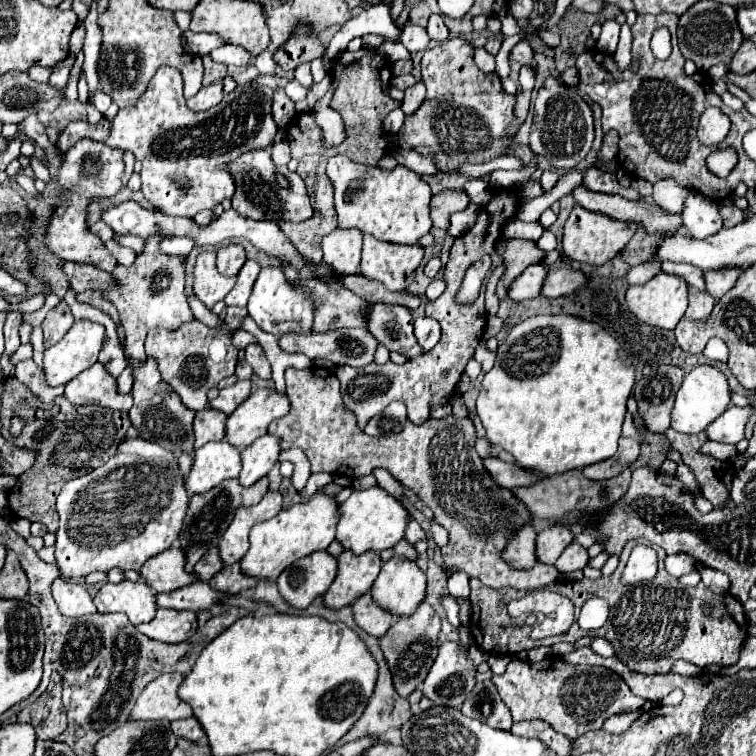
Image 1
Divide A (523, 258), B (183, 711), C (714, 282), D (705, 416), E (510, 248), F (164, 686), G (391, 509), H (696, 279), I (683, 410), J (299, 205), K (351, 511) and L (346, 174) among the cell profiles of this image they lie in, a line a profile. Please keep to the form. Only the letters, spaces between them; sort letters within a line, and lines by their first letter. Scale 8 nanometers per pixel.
A E
B F
C
D I
G K
H
J
L

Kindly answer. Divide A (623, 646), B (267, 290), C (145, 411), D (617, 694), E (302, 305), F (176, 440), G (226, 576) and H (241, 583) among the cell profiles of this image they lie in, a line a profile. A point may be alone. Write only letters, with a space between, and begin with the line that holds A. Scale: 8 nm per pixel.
A
B E
C F
D
G H

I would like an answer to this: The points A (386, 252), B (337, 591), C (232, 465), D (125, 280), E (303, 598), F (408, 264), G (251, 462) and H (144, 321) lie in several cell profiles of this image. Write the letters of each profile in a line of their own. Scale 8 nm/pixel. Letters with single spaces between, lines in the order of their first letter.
A F
B
C
D H
E
G

